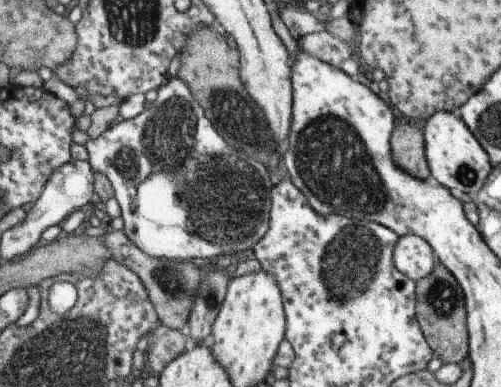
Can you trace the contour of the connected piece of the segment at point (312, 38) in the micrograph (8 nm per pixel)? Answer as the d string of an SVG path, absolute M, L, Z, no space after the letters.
M328 31L306 35L298 44L300 49L314 55L314 58L322 59L322 62L339 69L342 62L355 58L351 42L345 42Z

